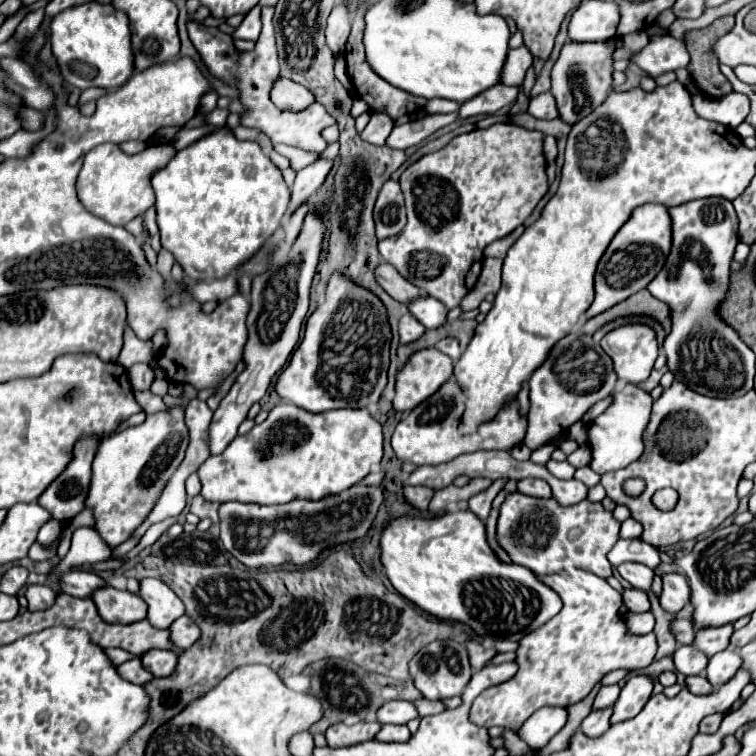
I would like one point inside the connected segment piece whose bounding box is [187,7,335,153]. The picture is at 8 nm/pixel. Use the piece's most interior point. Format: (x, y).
(252, 74)

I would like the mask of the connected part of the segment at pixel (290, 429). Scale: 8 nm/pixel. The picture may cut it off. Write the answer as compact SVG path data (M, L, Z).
M281 403L277 407L273 407L269 411L269 417L261 423L261 425L255 425L247 435L237 435L223 453L219 455L211 455L199 469L197 469L197 475L201 479L201 495L207 499L207 501L217 501L217 503L223 503L223 501L247 501L247 503L263 503L263 505L271 505L271 503L289 503L291 499L323 499L327 495L335 495L339 491L345 491L353 485L357 485L369 471L373 465L381 463L381 457L383 457L383 431L381 431L381 425L369 415L367 409L337 409L337 411L323 411L323 413L309 413L309 411L303 411L299 409L297 405L293 403Z

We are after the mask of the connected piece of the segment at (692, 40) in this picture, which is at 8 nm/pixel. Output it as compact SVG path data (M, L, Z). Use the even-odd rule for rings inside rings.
M721 17L713 21L709 27L691 31L687 35L687 51L691 55L689 73L695 81L727 81L727 77L719 71L719 61L715 61L715 53L711 47L719 37L729 33L735 25L735 17Z

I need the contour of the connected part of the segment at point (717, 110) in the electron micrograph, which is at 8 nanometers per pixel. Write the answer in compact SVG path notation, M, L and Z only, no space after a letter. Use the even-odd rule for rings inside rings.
M737 91L727 93L719 101L707 101L699 99L699 95L693 95L693 107L703 119L735 129L749 115L749 97Z

